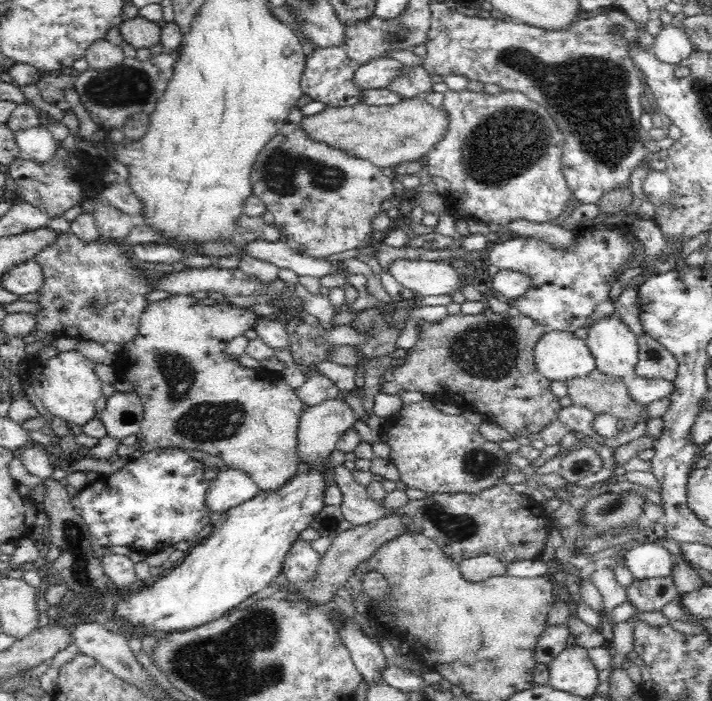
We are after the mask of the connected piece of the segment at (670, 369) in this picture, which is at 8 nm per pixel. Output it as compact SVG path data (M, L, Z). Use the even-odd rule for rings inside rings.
M648 334L637 336L639 354L635 375L644 379L664 379L675 382L677 359Z

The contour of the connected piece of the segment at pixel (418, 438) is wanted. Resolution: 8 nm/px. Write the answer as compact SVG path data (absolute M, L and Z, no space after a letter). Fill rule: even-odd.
M432 400L404 404L402 410L388 419L382 428L380 441L392 449L390 460L400 473L406 488L418 488L434 493L480 493L500 484L508 456L498 444L486 440L463 415L438 410Z

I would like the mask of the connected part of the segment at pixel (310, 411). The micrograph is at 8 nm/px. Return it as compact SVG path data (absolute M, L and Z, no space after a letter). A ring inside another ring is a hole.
M325 399L324 402L317 403L303 410L299 420L299 456L301 464L324 462L336 449L338 440L342 434L348 432L357 421L354 411L344 400Z

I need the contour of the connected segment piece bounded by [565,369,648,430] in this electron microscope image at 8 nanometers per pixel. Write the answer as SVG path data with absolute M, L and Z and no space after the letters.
M594 370L590 376L586 378L572 378L566 380L568 387L568 397L576 406L588 408L598 413L610 413L610 415L620 420L621 424L626 424L632 428L643 428L644 424L648 421L646 417L646 403L636 402L628 392L627 380L622 380L617 376L606 375L600 373L600 370Z

